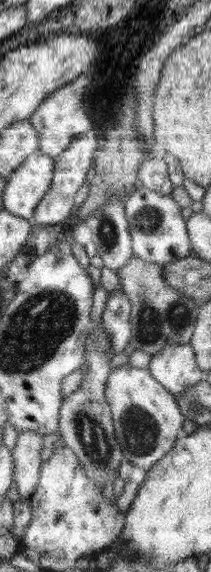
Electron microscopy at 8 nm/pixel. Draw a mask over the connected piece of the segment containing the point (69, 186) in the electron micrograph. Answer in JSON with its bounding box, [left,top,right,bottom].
[32,129,100,225]

